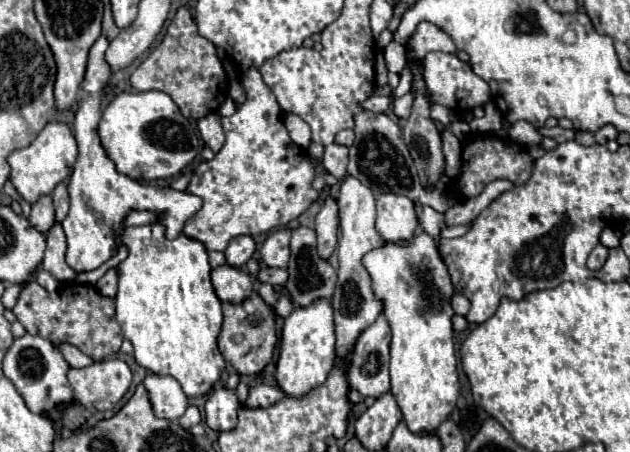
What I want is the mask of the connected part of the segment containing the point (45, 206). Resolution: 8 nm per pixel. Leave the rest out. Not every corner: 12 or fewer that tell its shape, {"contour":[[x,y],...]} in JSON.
{"contour":[[50,196],[32,204],[28,220],[46,234],[54,226],[54,206]]}

